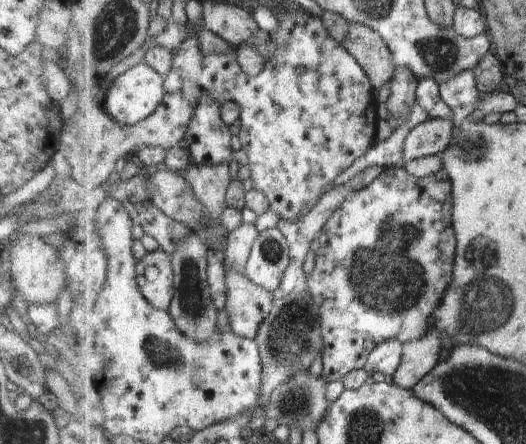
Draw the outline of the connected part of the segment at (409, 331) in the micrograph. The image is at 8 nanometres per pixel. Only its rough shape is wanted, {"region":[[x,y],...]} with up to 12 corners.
{"region":[[386,167],[324,226],[322,375],[422,340],[455,282],[455,184]]}

